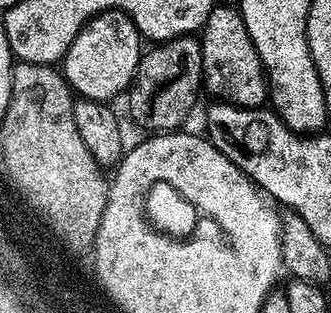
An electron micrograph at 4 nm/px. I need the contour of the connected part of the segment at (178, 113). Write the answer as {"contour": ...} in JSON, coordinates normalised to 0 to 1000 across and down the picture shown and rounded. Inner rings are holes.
{"contour":[[[538,115],[526,128],[495,128],[444,150],[417,188],[417,220],[387,284],[393,307],[393,371],[453,428],[520,422],[553,406],[574,355],[598,332],[598,291],[616,281],[610,240],[610,144],[586,115]]]}

